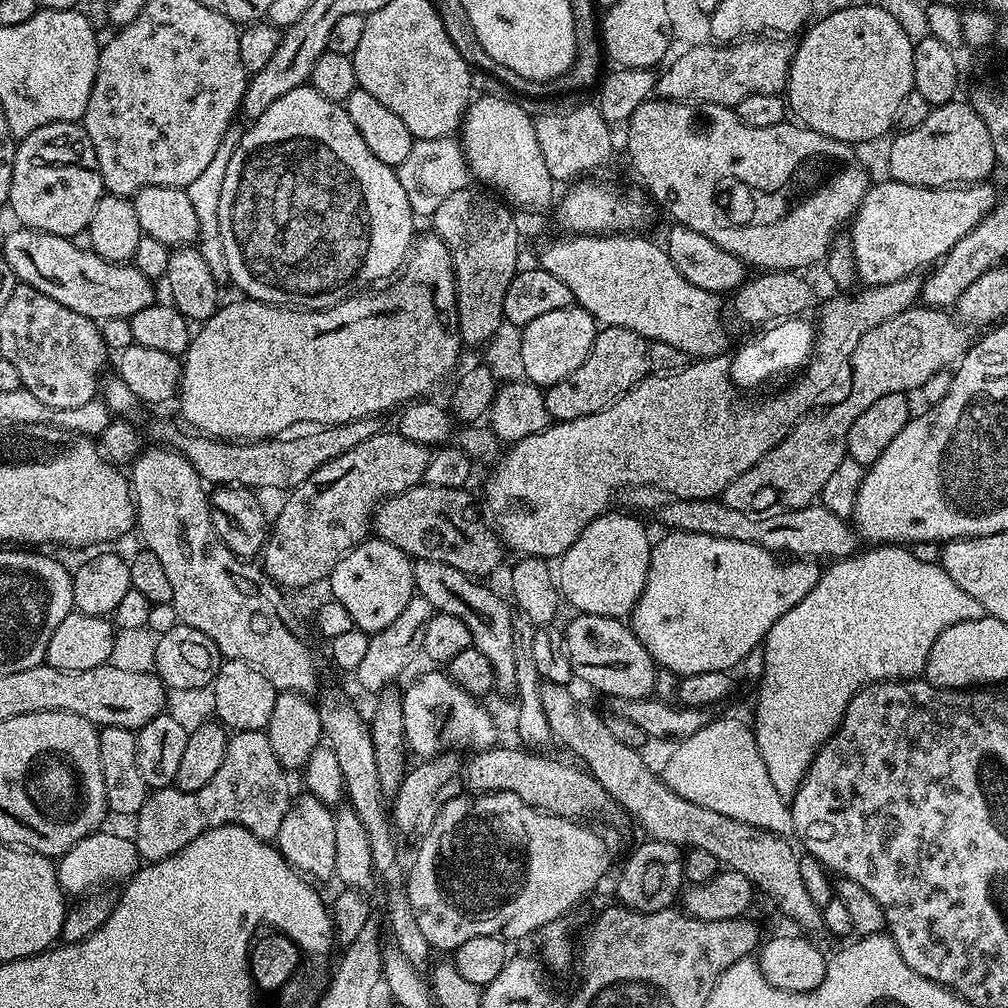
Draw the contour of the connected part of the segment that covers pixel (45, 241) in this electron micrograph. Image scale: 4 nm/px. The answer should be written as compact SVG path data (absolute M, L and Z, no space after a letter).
M16 226L4 240L2 254L10 262L17 281L50 298L62 302L74 314L82 314L97 322L106 318L129 319L138 310L157 303L153 281L131 263L114 264L87 247L76 248L75 239L39 232L36 228Z

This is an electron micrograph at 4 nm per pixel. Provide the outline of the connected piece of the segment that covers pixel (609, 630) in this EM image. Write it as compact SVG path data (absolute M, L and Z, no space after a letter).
M576 614L573 617L562 628L573 677L589 684L596 692L605 692L608 698L651 697L655 690L658 665L644 643L633 634L631 627L623 619L614 616Z

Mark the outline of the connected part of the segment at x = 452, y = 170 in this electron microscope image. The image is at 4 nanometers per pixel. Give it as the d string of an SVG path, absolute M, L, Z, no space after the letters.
M455 135L442 138L413 139L410 154L395 165L398 182L402 182L402 190L406 190L406 202L410 202L413 217L431 218L442 206L442 202L457 190L469 187L470 173L464 158L461 141Z

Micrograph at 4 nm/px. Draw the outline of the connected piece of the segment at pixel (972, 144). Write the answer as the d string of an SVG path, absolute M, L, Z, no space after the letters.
M956 103L935 105L922 126L901 131L896 134L900 136L891 137L893 140L888 148L887 172L891 179L923 188L979 184L989 179L992 168L997 167L990 130L986 130L986 122L982 122L971 103Z

